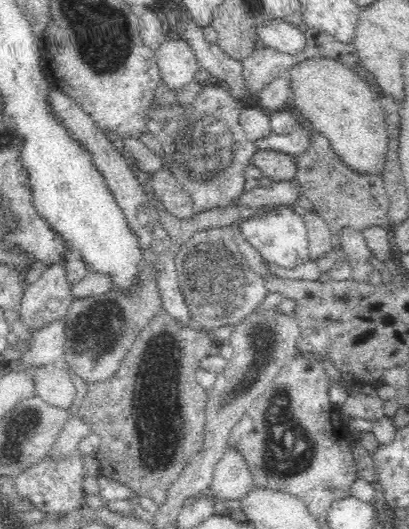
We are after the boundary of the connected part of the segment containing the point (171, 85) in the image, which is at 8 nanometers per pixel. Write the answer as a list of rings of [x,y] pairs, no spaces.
[[[167,33],[167,37],[155,51],[156,63],[162,81],[168,89],[180,93],[185,86],[194,81],[199,63],[196,54],[186,41],[172,33]]]

